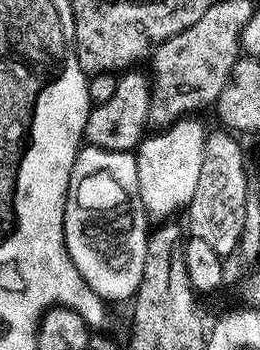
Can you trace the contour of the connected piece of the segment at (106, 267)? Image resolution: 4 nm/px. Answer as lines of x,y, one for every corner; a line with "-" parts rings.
97,145
81,148
72,165
68,184
68,202
64,205
64,238
70,259
82,275
82,279
104,298
105,302
135,298
142,283
142,271
146,267
150,218
144,209
138,189
138,167
131,152
119,153
99,149

